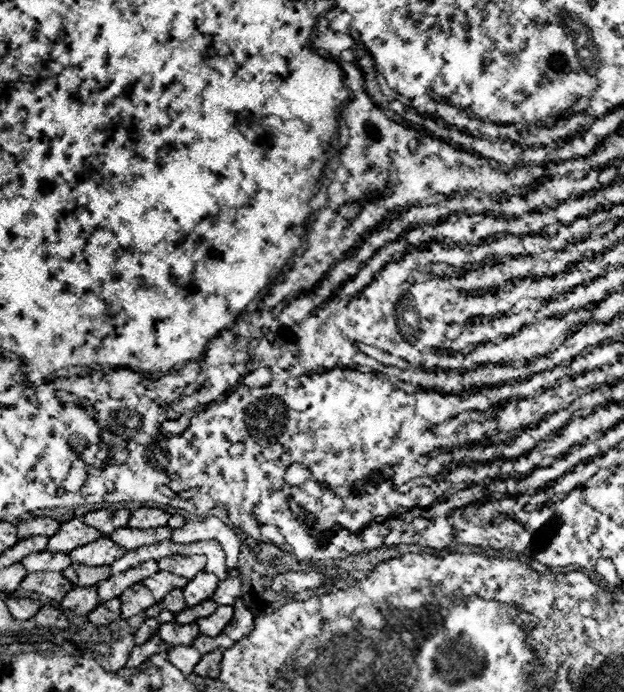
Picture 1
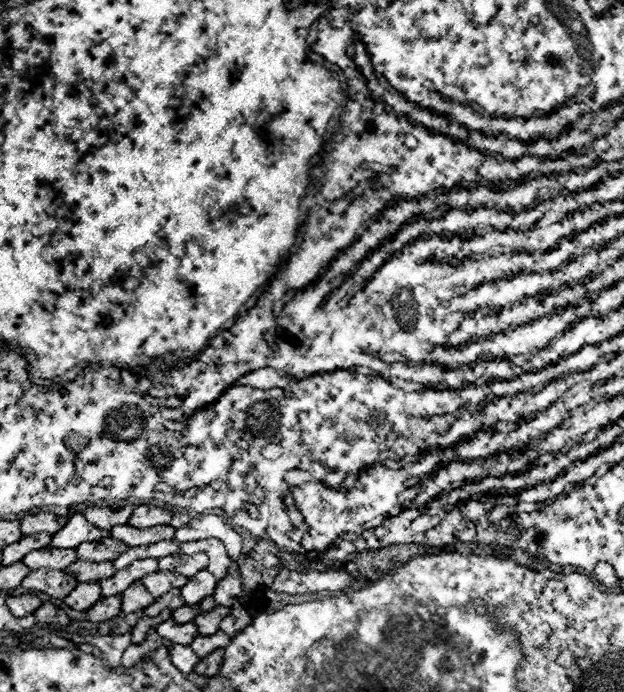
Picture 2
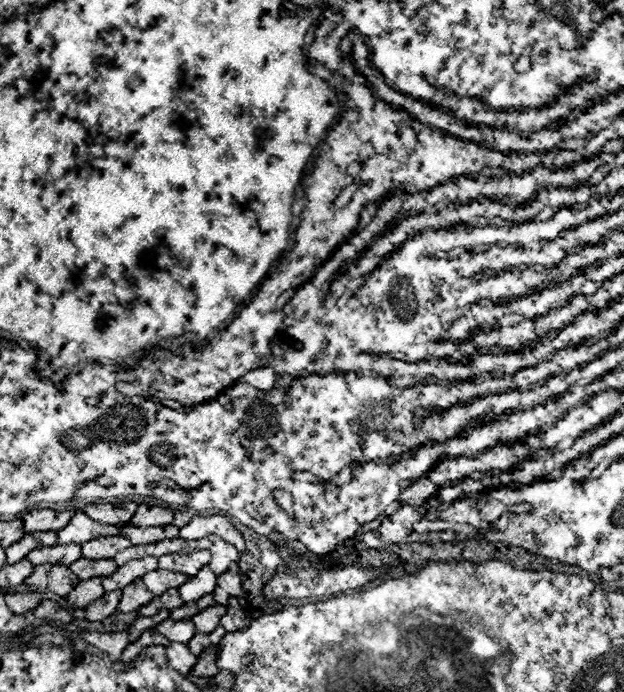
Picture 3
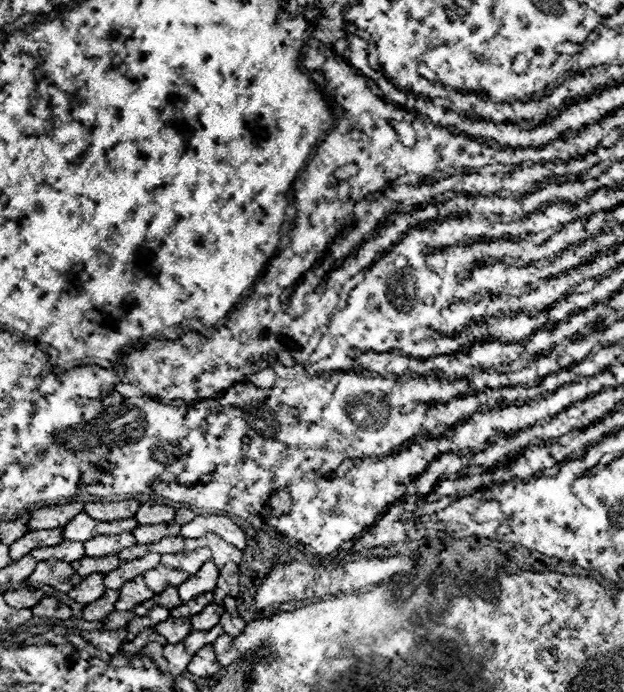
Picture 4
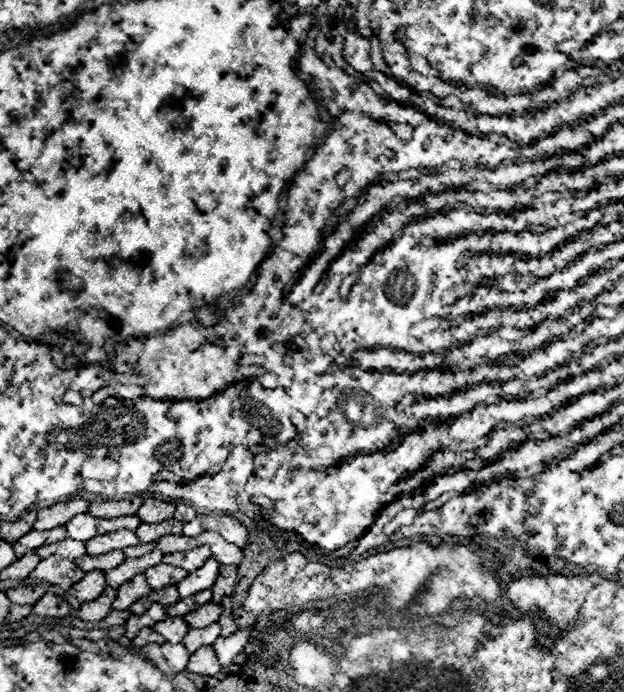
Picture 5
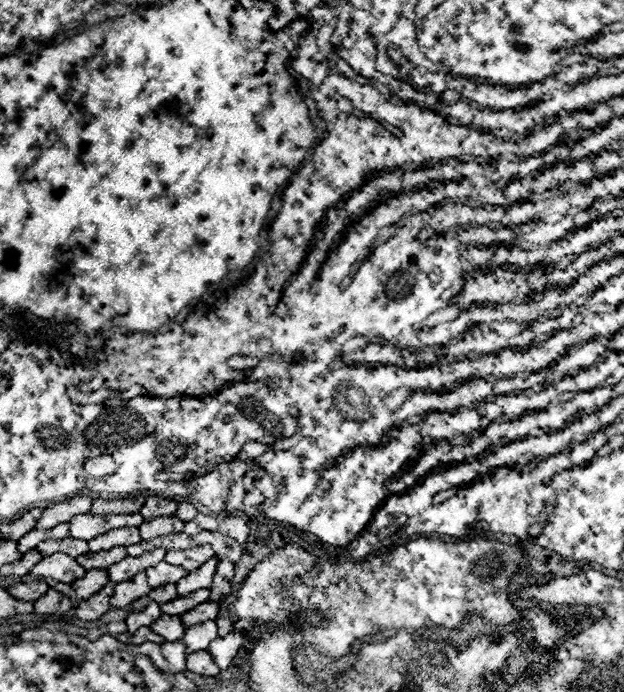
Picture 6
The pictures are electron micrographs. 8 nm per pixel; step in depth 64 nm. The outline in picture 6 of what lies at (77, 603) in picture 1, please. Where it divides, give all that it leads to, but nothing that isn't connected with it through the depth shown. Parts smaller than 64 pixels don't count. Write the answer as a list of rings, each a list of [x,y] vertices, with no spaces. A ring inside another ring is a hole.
[[[88,570],[84,578],[80,578],[72,584],[72,588],[74,588],[76,596],[80,600],[84,600],[84,598],[90,598],[92,594],[100,592],[104,584],[108,584],[108,572],[106,570]]]

